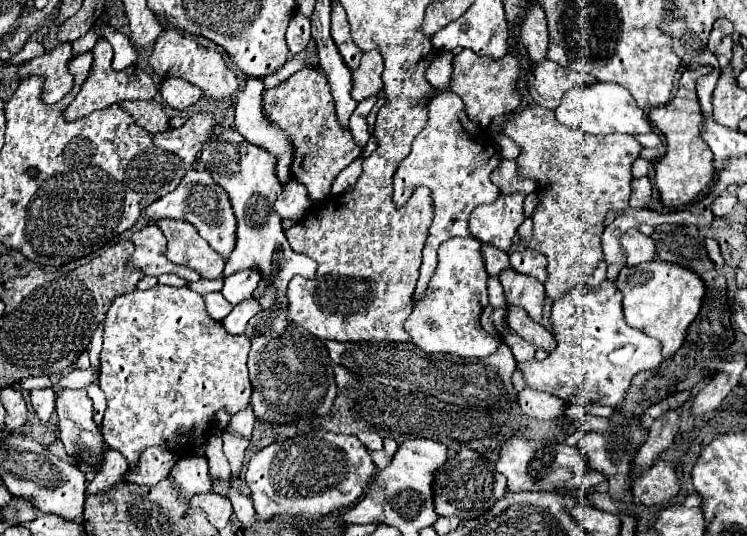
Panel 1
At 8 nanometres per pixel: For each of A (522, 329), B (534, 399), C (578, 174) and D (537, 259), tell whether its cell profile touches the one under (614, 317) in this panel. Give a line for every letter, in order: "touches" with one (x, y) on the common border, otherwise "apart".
A: touches (555, 342)
B: touches (541, 390)
C: touches (569, 291)
D: apart

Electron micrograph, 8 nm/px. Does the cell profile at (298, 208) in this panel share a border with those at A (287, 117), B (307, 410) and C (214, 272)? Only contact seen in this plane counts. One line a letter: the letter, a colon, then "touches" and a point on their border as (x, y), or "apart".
A: touches (304, 187)
B: touches (274, 204)
C: apart

